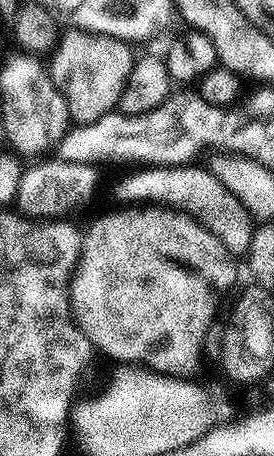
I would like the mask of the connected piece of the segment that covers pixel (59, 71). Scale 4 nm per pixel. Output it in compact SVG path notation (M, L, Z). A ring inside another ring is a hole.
M68 27L66 31L58 37L49 56L51 80L57 90L61 90L75 124L97 122L97 118L105 118L118 109L121 90L125 90L129 70L137 59L136 53L131 53L130 43L115 37L86 32L81 28Z

